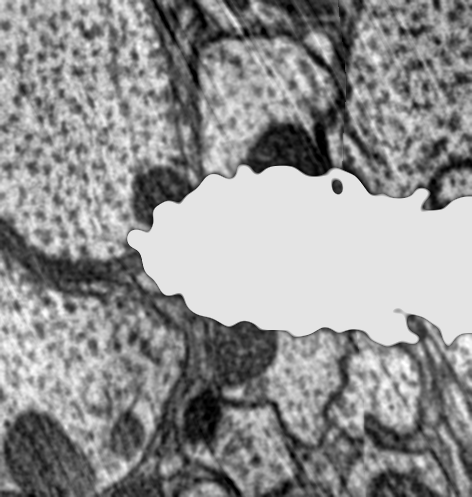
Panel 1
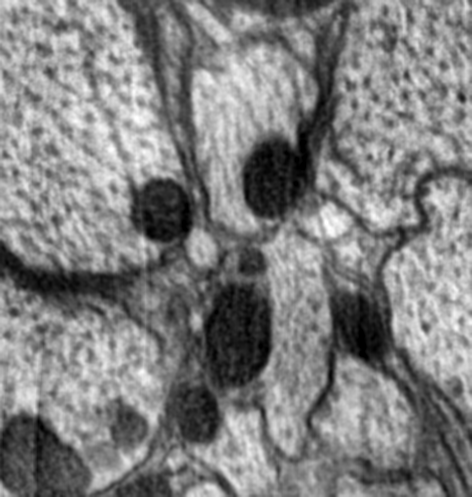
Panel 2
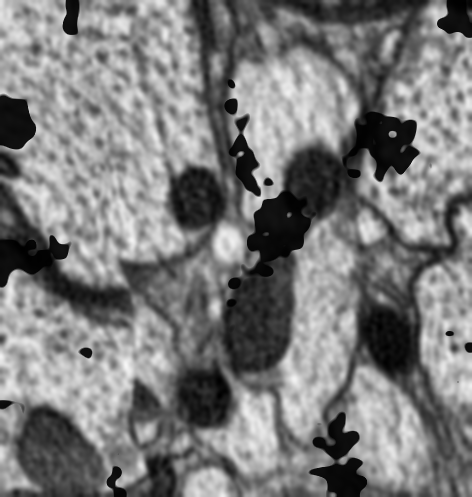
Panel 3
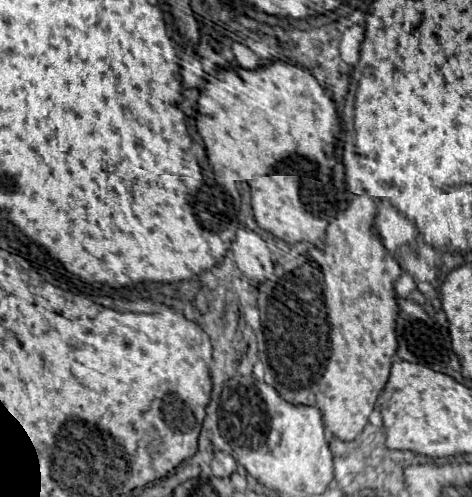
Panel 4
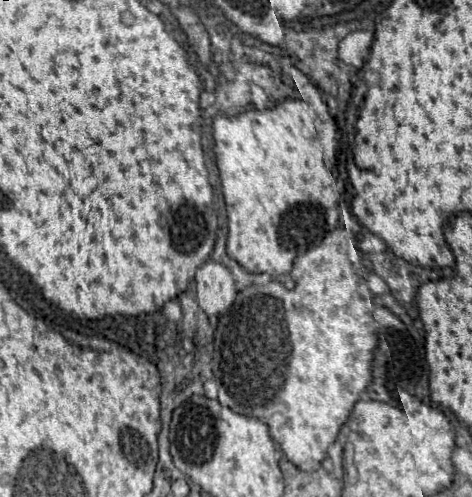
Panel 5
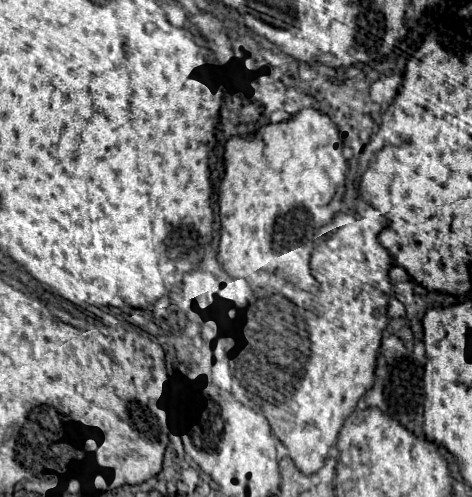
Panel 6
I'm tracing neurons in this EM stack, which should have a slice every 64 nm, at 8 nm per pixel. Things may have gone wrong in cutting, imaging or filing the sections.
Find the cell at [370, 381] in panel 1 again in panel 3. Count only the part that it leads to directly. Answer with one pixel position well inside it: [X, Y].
[381, 436]

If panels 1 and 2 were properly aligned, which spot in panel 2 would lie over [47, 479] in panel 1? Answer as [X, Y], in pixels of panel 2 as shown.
[41, 482]

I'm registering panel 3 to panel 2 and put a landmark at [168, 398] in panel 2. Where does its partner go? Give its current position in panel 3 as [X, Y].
[182, 383]

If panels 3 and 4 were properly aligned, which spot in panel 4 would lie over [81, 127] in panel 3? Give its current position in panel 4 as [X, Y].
[49, 131]

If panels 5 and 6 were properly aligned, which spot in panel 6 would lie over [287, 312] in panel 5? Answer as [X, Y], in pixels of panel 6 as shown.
[306, 313]

